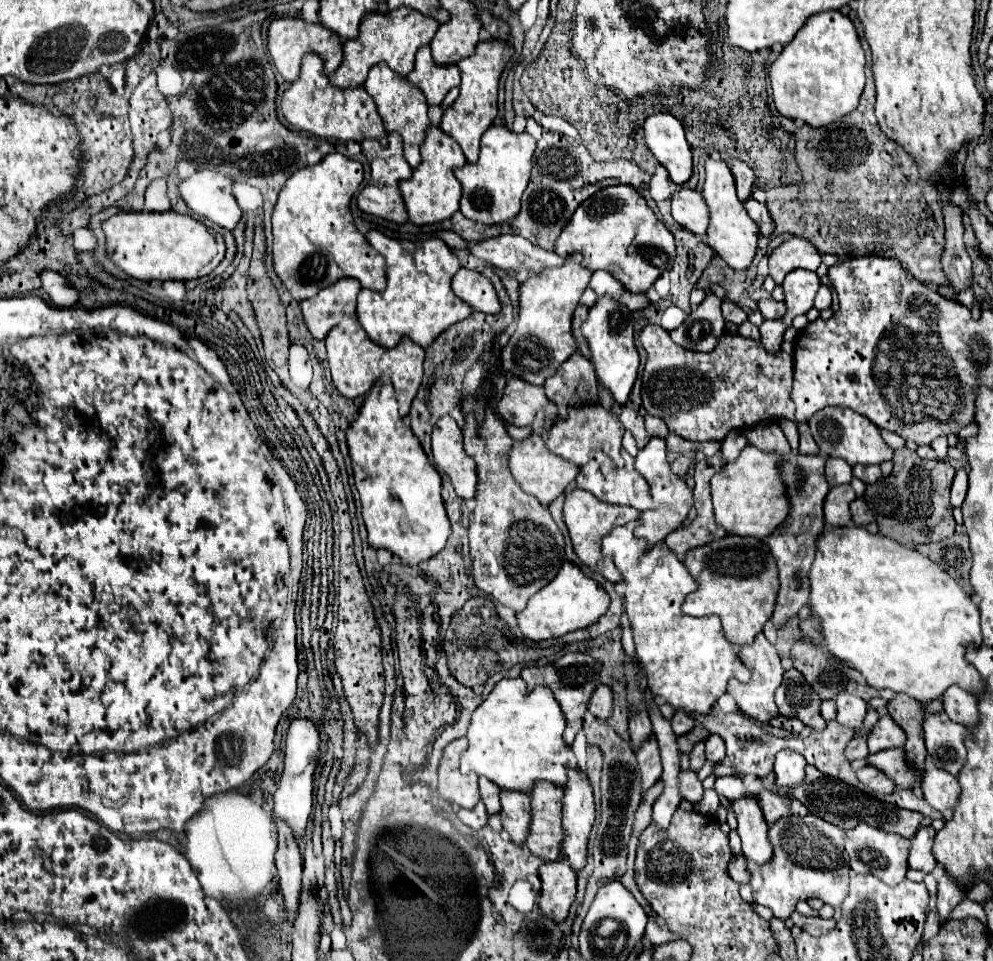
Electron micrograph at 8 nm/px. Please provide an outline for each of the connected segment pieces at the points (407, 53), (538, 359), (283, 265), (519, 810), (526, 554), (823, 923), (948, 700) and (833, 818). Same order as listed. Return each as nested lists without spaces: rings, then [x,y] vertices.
[[[399,7],[389,11],[387,15],[373,13],[367,15],[361,23],[361,33],[353,41],[343,43],[343,61],[335,73],[329,75],[329,83],[339,89],[353,89],[361,87],[367,79],[367,73],[377,63],[387,63],[389,69],[401,77],[407,77],[415,65],[417,49],[431,43],[439,23],[431,17],[419,15],[419,11],[409,7]]]
[[[571,255],[561,267],[545,269],[539,275],[527,277],[519,289],[519,325],[501,351],[501,365],[505,371],[511,371],[531,385],[543,385],[545,379],[551,377],[559,365],[577,351],[571,333],[571,317],[589,285],[589,277],[591,271],[581,265],[581,255]]]
[[[329,153],[317,165],[297,171],[285,183],[283,191],[279,193],[273,219],[271,219],[273,223],[273,267],[283,287],[287,287],[287,291],[291,293],[295,301],[303,301],[303,299],[317,295],[321,289],[333,285],[341,277],[353,277],[371,291],[385,289],[385,261],[367,243],[367,239],[357,231],[353,217],[351,217],[351,209],[349,209],[351,197],[359,189],[361,181],[363,181],[363,167],[359,161],[347,159],[341,153]]]
[[[501,789],[501,823],[503,829],[511,833],[511,839],[521,845],[527,837],[531,823],[531,799],[525,791],[505,791]]]
[[[487,409],[485,421],[477,423],[473,417],[469,417],[463,425],[463,443],[465,453],[477,463],[477,493],[475,501],[477,507],[473,511],[473,519],[469,525],[469,547],[471,547],[471,561],[473,561],[473,581],[477,589],[485,591],[493,601],[513,609],[515,613],[523,611],[529,597],[535,595],[541,587],[545,587],[557,571],[561,569],[565,561],[563,553],[563,535],[557,529],[551,513],[547,507],[543,507],[535,497],[521,491],[521,487],[515,483],[507,469],[507,453],[513,445],[513,439],[507,435],[503,421]]]
[[[797,911],[791,915],[791,921],[797,927],[801,927],[803,931],[807,931],[809,935],[823,935],[835,927],[835,919],[821,919],[819,915],[817,917],[805,917]]]
[[[951,685],[943,697],[943,709],[947,711],[947,715],[963,725],[975,725],[977,723],[977,699],[975,695],[967,693],[965,689]]]
[[[807,765],[805,781],[799,787],[791,789],[789,795],[795,797],[795,799],[799,799],[809,809],[809,813],[819,815],[823,821],[833,823],[833,825],[837,825],[841,829],[851,829],[857,823],[867,823],[867,825],[883,829],[887,833],[897,833],[901,837],[913,837],[915,831],[921,825],[921,819],[923,819],[921,813],[899,809],[895,805],[877,801],[877,799],[869,797],[867,793],[863,793],[863,791],[859,791],[855,787],[849,787],[849,785],[845,785],[841,781],[835,781],[835,779],[823,775],[819,769],[815,769],[811,765]]]

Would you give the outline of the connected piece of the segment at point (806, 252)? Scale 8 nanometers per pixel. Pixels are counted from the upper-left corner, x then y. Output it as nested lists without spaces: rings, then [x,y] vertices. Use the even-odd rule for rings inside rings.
[[[791,237],[769,255],[769,275],[775,279],[777,285],[781,285],[783,277],[793,269],[817,271],[819,265],[821,253],[805,237]]]

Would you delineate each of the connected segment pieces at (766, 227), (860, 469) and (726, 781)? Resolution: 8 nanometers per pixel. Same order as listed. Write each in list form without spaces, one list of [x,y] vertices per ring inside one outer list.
[[[751,197],[751,199],[747,199],[747,203],[743,203],[743,207],[745,207],[747,215],[757,223],[757,227],[759,227],[761,235],[769,237],[769,235],[773,233],[773,221],[771,221],[771,217],[769,217],[767,207],[765,207],[763,203],[755,201],[753,197]]]
[[[853,465],[853,475],[859,477],[863,483],[877,483],[881,479],[879,465]]]
[[[717,777],[715,781],[715,791],[727,799],[735,799],[735,797],[743,797],[749,795],[749,791],[743,787],[741,777]]]

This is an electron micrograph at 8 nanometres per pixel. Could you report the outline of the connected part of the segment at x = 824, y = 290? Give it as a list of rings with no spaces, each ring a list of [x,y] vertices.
[[[821,285],[819,291],[817,291],[817,297],[815,297],[815,309],[821,311],[821,309],[825,309],[829,305],[831,305],[831,291],[829,291],[829,287]]]

